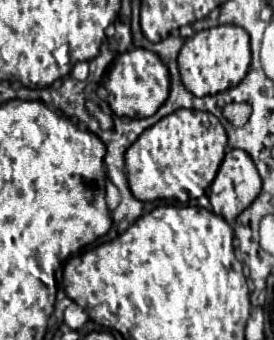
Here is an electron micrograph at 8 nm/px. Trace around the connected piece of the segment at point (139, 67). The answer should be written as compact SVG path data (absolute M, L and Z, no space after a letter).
M136 48L132 52L120 54L106 76L106 90L108 90L108 104L116 116L126 118L146 118L156 114L156 110L166 102L170 94L170 74L164 60L150 50Z

